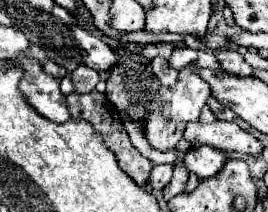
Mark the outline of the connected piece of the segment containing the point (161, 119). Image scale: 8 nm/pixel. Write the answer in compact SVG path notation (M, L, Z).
M198 50L198 60L186 64L184 68L178 70L178 80L174 86L162 86L156 94L156 98L152 100L152 108L148 112L148 124L144 126L144 134L148 138L148 142L152 144L152 148L160 150L160 152L166 152L166 150L172 150L180 140L182 140L182 132L184 132L184 126L192 120L198 120L200 116L200 110L202 106L206 104L206 100L210 98L210 86L206 80L202 80L202 76L196 72L198 68L208 68L216 74L222 74L222 66L216 58L220 50L216 52L204 52L204 50Z

